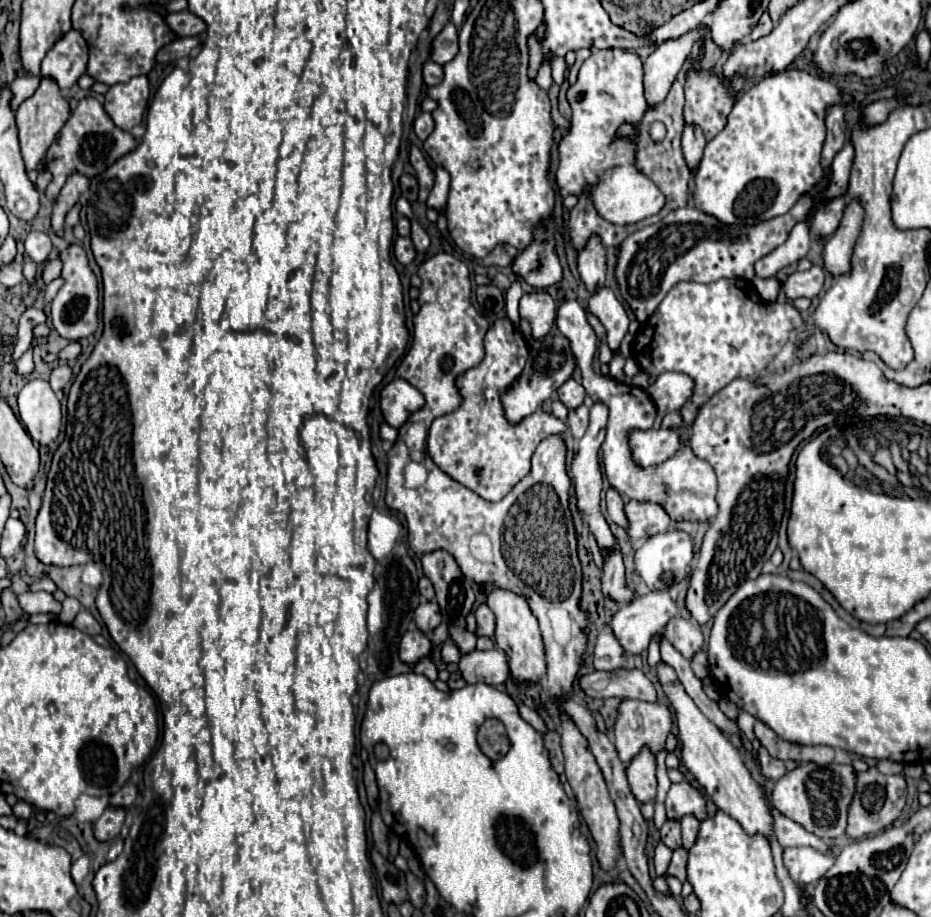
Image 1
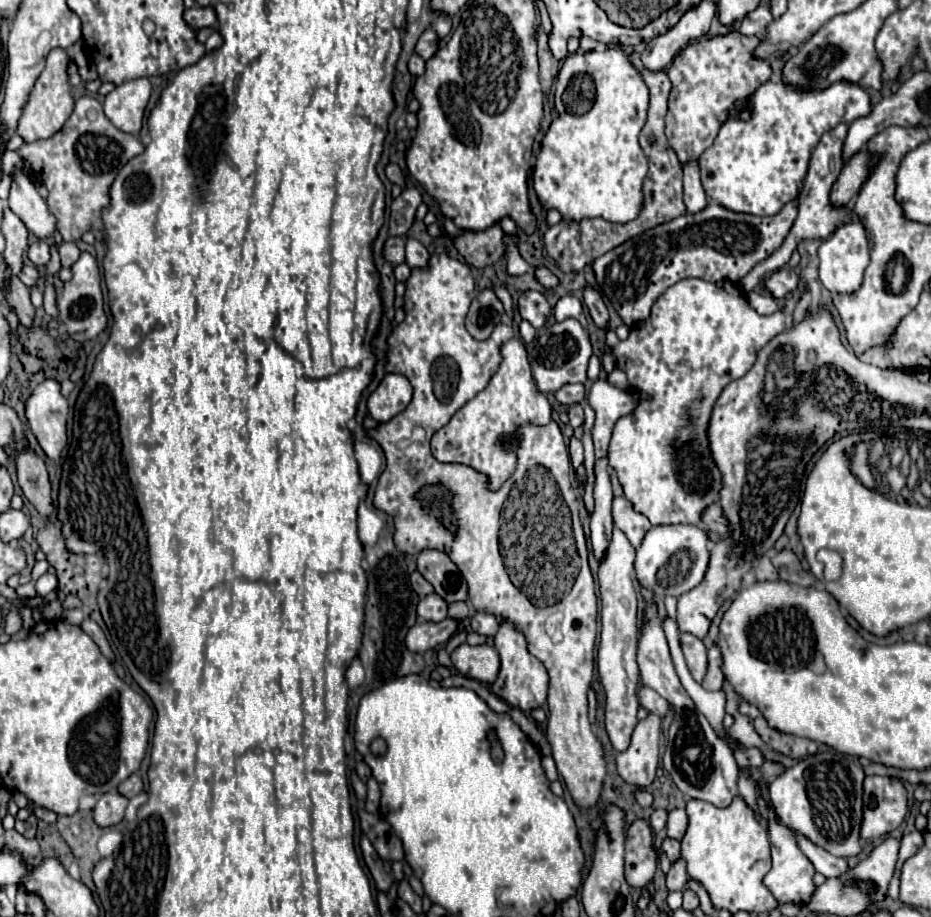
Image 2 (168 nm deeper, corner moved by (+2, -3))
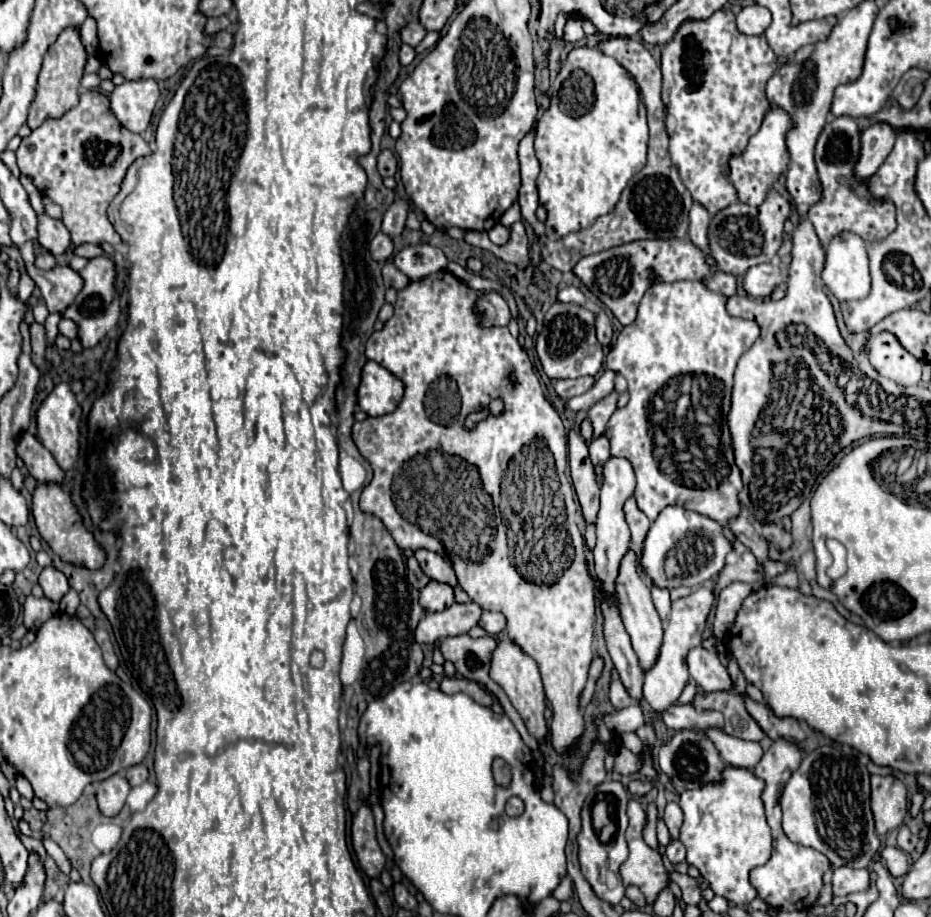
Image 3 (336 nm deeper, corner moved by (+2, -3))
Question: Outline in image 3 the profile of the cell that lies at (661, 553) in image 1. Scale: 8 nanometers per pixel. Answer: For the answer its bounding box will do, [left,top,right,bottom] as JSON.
[641,506,731,588]

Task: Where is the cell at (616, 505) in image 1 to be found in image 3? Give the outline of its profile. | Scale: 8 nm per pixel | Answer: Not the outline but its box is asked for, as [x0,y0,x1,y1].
[623,498,651,556]

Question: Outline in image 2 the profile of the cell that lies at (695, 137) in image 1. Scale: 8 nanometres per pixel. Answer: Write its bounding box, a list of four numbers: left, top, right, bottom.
[683,162,707,214]

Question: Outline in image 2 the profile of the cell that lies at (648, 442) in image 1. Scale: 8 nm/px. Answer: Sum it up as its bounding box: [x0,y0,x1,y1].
[607,278,787,526]

